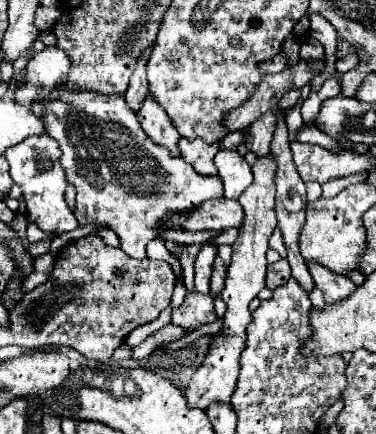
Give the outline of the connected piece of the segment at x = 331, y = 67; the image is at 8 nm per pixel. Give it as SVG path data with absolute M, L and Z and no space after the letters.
M310 13L310 33L312 37L316 37L324 51L326 51L326 69L323 75L316 77L311 81L312 92L316 92L321 88L323 82L331 77L332 72L335 70L336 63L336 45L338 45L338 33L336 29L318 13Z

